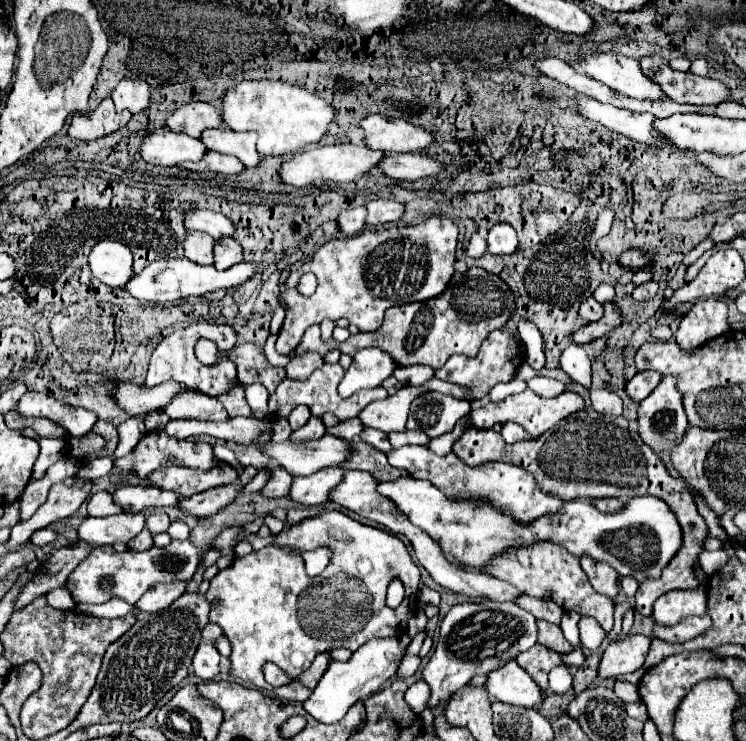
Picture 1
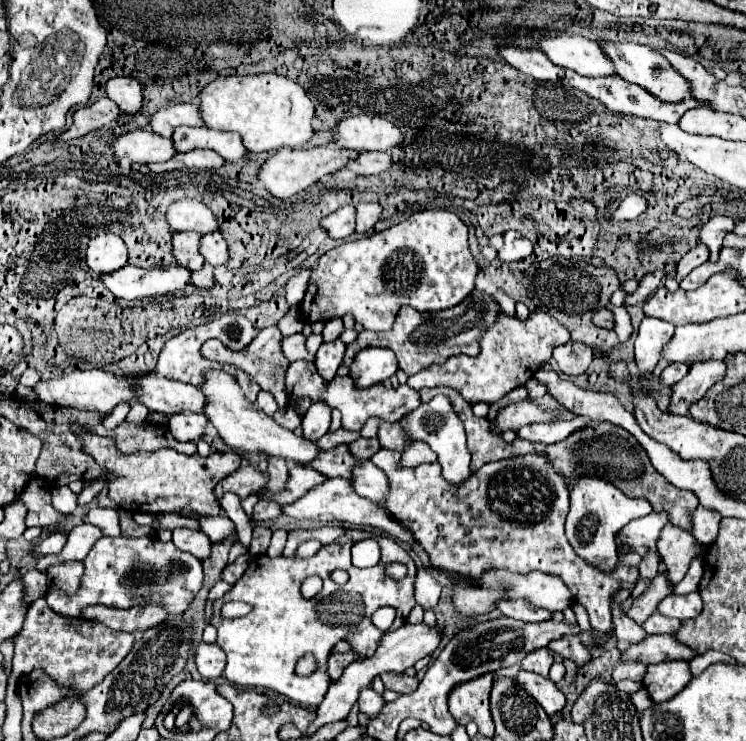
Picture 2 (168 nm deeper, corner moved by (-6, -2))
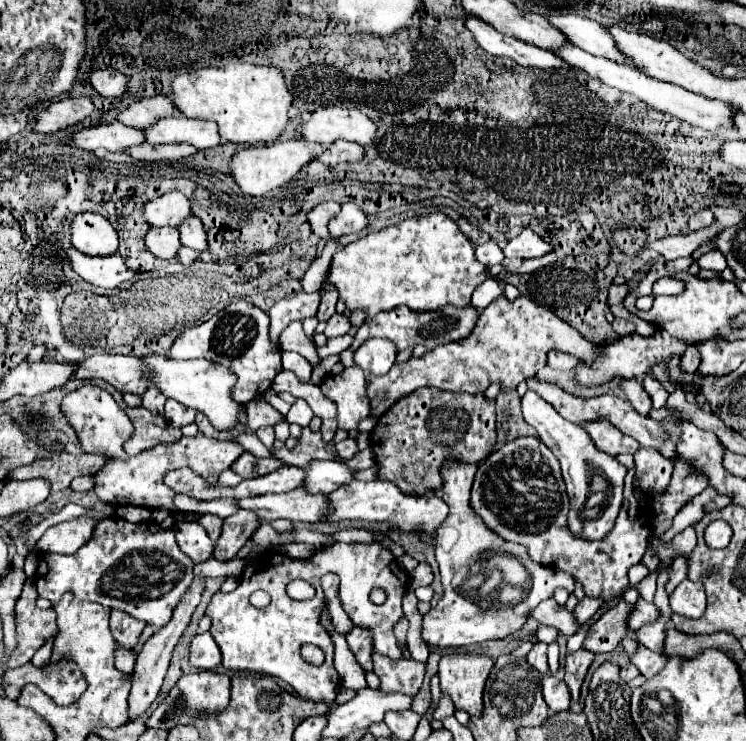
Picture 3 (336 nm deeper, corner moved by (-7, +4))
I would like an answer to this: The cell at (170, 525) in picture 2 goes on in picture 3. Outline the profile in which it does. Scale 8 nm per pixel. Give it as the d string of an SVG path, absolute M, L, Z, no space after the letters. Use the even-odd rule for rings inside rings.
M205 514L197 522L207 530L207 534L211 536L211 540L216 542L222 531L223 520L217 515Z

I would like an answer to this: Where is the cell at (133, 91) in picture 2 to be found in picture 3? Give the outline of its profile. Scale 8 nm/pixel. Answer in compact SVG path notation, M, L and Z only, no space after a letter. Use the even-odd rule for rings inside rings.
M107 68L107 70L93 70L87 80L93 90L105 98L119 98L127 90L127 76L121 72Z

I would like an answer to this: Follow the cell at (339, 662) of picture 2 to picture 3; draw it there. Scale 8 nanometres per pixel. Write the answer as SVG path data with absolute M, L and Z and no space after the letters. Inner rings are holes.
M353 626L353 628L347 632L347 644L349 644L351 652L355 654L357 662L359 662L365 670L371 670L371 650L373 650L371 632L367 632L367 628Z

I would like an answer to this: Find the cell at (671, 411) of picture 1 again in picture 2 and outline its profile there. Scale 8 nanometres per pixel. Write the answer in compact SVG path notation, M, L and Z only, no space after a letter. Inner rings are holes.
M718 360L692 364L688 374L672 386L672 398L670 398L668 412L686 416L690 410L690 404L698 402L698 398L702 398L710 386L722 380L724 372L726 372L726 366L724 362L718 362Z

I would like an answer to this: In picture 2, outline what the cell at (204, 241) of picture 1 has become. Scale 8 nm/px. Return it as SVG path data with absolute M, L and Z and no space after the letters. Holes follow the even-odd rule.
M176 232L174 234L174 256L176 262L180 266L186 266L190 270L200 270L204 266L204 258L198 252L198 234L190 234L190 232Z

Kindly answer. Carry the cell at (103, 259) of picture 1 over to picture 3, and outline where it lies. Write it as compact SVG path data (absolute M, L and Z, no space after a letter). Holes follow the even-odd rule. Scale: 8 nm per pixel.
M83 212L71 222L71 244L87 256L109 256L117 252L119 236L107 218Z

